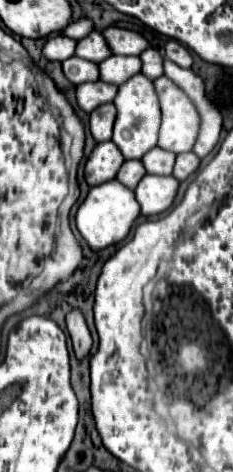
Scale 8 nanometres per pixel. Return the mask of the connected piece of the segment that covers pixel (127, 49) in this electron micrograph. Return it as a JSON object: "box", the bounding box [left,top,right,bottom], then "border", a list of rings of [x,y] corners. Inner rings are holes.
{"box":[103,28,149,56],"border":[[[107,28],[103,30],[103,36],[107,38],[113,54],[133,54],[133,56],[139,56],[147,46],[149,42],[139,34],[139,32],[133,32],[133,30],[125,30],[125,28]]]}

